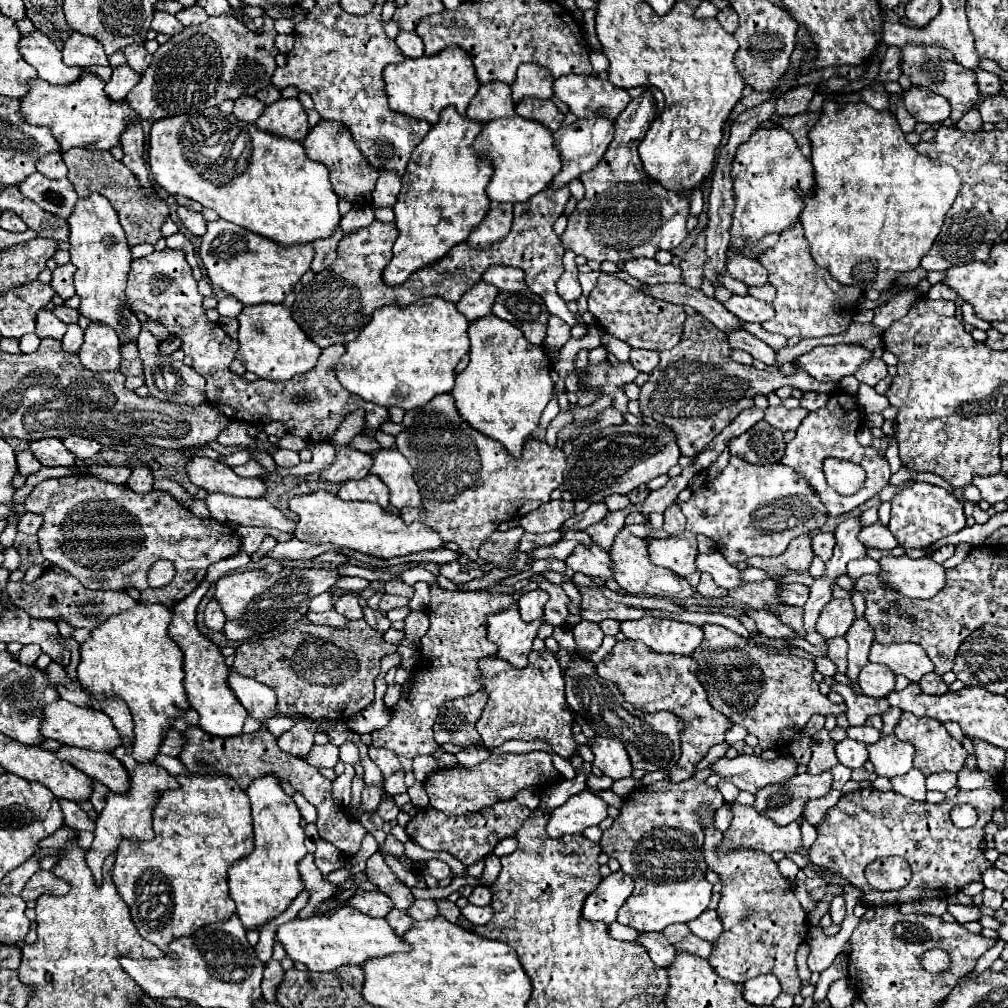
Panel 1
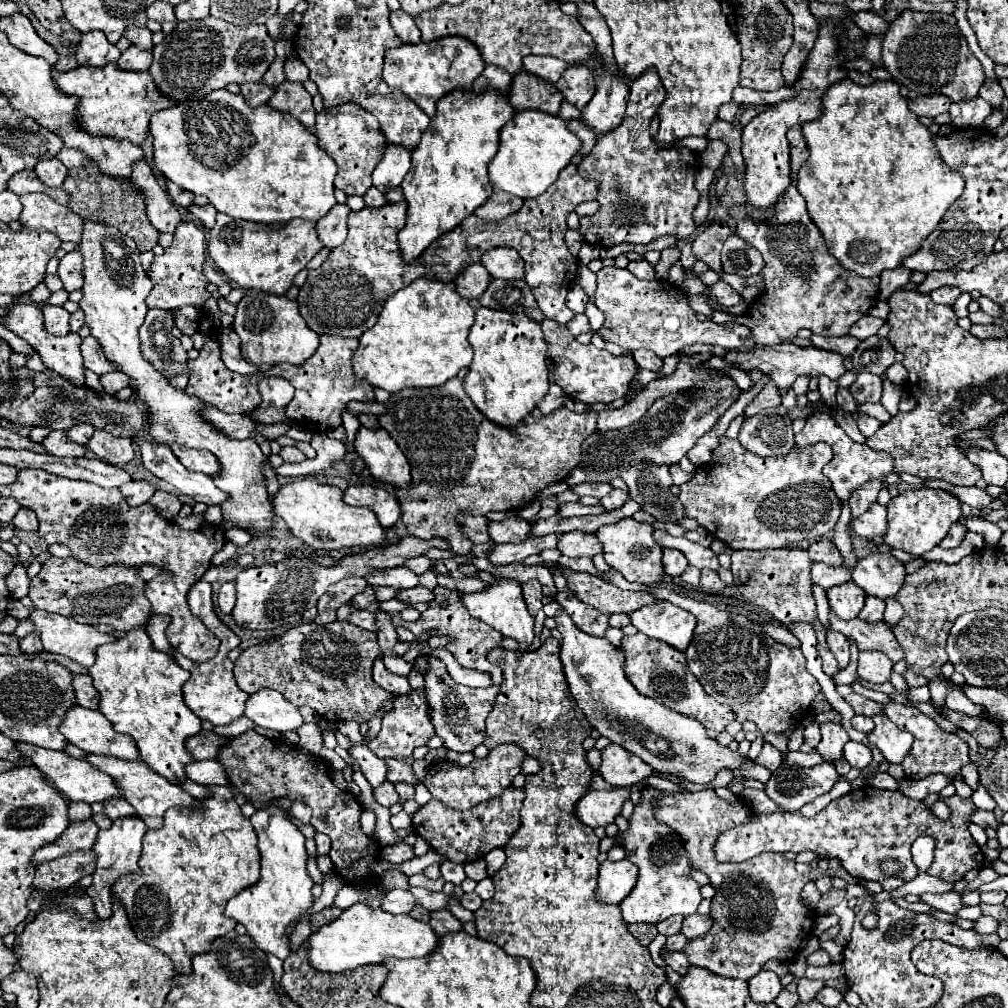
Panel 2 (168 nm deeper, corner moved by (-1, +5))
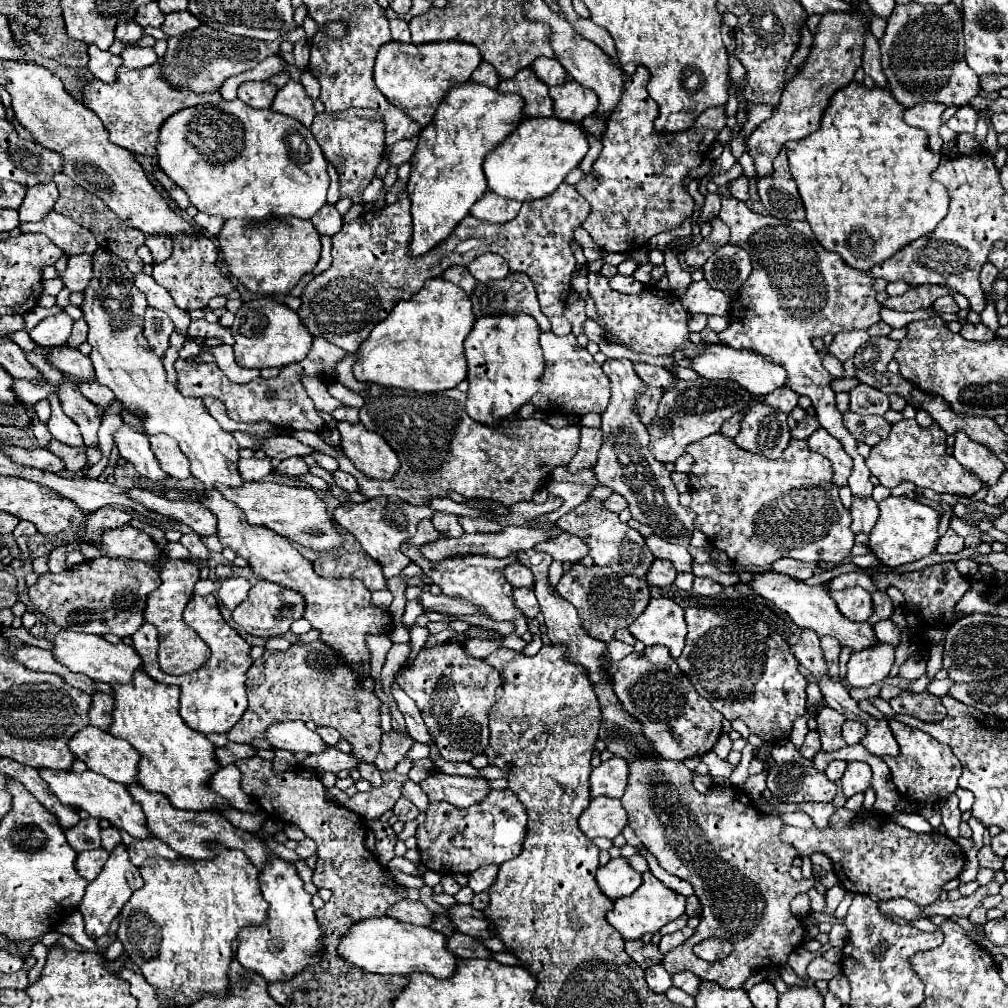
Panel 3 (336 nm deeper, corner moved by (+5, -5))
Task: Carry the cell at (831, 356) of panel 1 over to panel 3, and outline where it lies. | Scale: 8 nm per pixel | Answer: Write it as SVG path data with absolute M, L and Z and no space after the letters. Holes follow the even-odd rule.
M708 345L708 349L700 355L692 359L692 369L706 379L730 379L736 381L740 387L744 387L746 391L750 391L750 395L754 397L764 397L772 391L776 391L776 387L782 387L786 383L786 371L780 363L776 361L766 361L762 355L756 355L752 351L744 351L744 349L732 349L726 345Z

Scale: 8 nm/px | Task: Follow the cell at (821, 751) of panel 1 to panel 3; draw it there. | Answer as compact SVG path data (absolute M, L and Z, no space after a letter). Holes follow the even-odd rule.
M824 707L824 709L820 709L816 721L818 721L816 731L822 741L822 751L836 751L846 745L846 741L840 735L840 725L844 723L844 715L836 713L830 707Z

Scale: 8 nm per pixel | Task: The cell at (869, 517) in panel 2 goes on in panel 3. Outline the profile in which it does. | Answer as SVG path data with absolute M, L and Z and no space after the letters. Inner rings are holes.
M854 497L854 503L852 503L852 533L866 533L870 535L872 533L872 525L876 525L876 519L880 515L880 509L878 509L878 503L870 497L868 501L860 501Z

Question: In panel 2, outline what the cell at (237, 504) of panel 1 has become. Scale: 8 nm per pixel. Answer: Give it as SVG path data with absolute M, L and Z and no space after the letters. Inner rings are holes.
M138 439L136 443L140 447L144 467L158 479L174 485L180 493L184 493L204 505L220 505L228 497L224 491L220 491L214 485L210 475L188 471L174 457L174 453L170 451L168 445L160 445L160 443L144 441L144 439Z

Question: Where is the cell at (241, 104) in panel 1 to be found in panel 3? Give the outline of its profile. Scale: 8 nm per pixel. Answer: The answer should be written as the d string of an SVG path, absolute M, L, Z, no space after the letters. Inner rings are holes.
M248 81L248 83L242 83L238 87L238 99L248 103L250 107L270 107L272 105L272 99L276 95L276 87L270 85L268 81Z

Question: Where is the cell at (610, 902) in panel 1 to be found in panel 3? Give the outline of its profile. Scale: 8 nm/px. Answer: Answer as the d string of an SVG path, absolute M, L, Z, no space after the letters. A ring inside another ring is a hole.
M618 857L618 859L610 859L604 867L598 867L596 881L602 893L612 901L616 901L618 897L626 897L634 893L634 889L642 885L642 875L636 873L624 857Z

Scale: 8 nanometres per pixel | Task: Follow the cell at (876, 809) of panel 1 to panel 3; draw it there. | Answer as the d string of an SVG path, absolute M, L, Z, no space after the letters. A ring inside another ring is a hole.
M876 811L858 813L840 831L832 827L798 829L786 825L780 833L780 839L792 845L800 857L824 853L830 857L834 873L838 875L844 889L852 893L876 895L880 901L906 897L918 905L932 905L938 899L942 885L950 879L956 879L964 871L966 863L962 847L948 835L936 831L914 833Z

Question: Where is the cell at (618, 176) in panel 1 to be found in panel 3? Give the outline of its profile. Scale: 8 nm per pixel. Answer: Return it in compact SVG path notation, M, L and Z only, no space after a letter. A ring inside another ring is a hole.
M646 67L636 69L636 73L626 79L624 97L606 123L606 131L602 133L604 147L592 165L592 173L576 183L576 191L592 205L582 227L602 251L638 251L650 241L650 237L662 231L680 229L684 221L692 217L694 199L686 191L684 179L690 169L704 161L704 153L726 125L724 109L710 107L696 119L692 131L658 139L652 125L658 117L658 105L646 91L648 79L650 73Z

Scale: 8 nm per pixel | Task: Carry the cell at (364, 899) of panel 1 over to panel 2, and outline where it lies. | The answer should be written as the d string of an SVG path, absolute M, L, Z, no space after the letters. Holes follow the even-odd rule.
M402 889L388 891L382 901L382 909L388 913L410 913L414 905L416 905L414 895L410 895L410 891L402 891Z

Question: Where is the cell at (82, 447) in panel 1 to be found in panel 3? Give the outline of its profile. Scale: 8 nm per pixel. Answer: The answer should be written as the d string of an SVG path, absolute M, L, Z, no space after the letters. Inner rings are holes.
M50 395L48 401L52 405L52 417L48 421L48 429L50 429L52 437L58 439L58 441L62 441L64 445L82 447L84 445L84 439L80 437L80 429L78 429L78 425L68 415L64 415L58 397L56 395Z

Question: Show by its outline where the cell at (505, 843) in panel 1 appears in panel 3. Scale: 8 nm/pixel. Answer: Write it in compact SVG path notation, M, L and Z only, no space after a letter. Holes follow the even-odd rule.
M496 865L480 867L480 869L476 869L474 873L470 873L470 875L468 875L468 879L470 879L468 887L472 887L472 891L474 891L474 893L486 891L486 889L494 883L496 875L498 875L498 867L496 867Z

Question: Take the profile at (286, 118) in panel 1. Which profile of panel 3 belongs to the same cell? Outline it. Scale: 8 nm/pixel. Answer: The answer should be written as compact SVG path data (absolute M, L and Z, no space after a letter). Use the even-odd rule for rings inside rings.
M288 81L274 97L272 111L282 113L286 117L292 117L300 121L304 127L310 127L314 121L314 105L312 99L306 95L304 87L296 81Z

